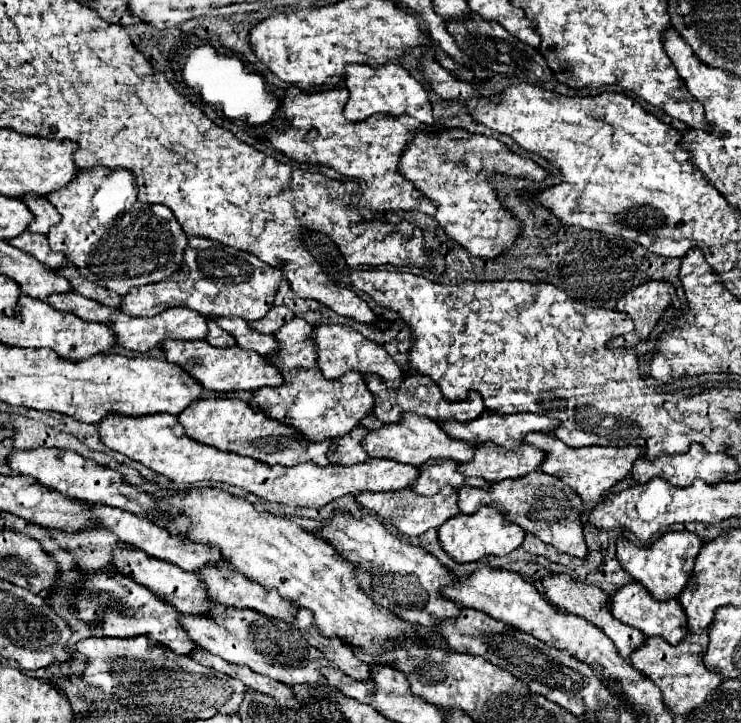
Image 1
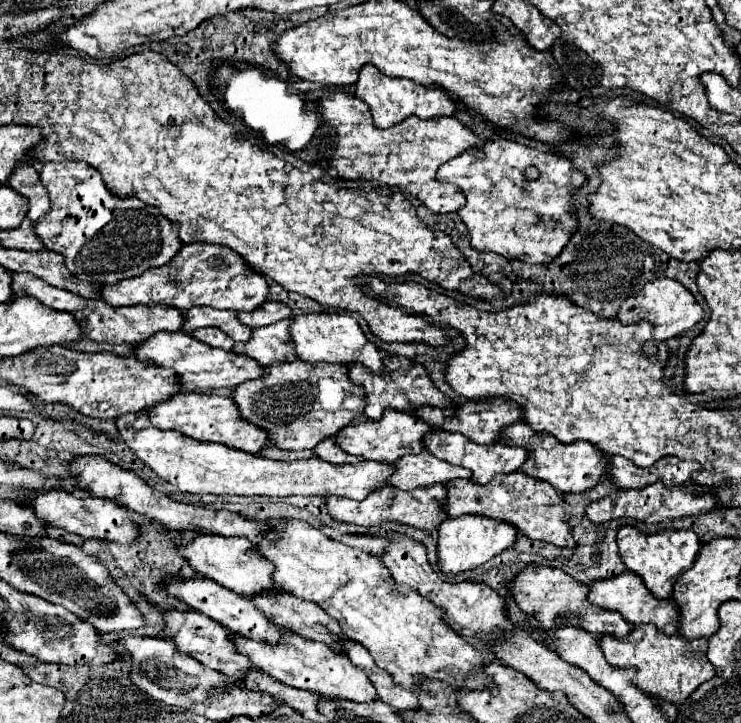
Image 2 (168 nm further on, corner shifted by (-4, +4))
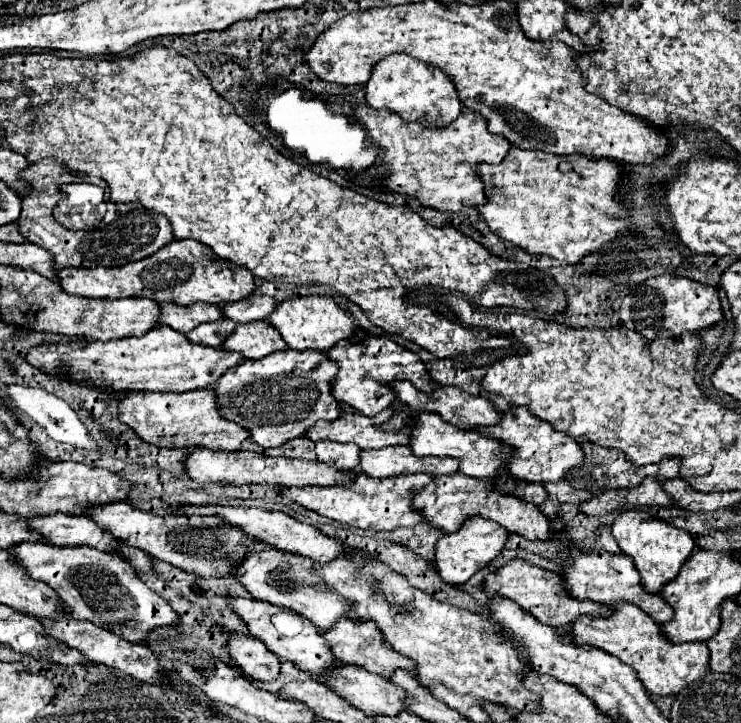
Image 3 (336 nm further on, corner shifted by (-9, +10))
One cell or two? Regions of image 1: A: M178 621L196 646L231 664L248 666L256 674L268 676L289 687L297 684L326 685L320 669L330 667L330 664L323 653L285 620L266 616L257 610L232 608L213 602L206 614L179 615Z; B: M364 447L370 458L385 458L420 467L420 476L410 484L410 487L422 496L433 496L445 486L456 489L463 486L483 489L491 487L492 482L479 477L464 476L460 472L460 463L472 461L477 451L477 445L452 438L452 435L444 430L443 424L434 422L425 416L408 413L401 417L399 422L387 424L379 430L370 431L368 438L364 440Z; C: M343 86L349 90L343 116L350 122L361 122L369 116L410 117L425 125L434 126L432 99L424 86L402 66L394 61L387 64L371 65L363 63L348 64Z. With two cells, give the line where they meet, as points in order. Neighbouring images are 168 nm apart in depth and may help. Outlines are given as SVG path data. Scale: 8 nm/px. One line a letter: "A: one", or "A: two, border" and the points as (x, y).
A: one
B: two, border (460, 462), (432, 460), (419, 466)
C: one

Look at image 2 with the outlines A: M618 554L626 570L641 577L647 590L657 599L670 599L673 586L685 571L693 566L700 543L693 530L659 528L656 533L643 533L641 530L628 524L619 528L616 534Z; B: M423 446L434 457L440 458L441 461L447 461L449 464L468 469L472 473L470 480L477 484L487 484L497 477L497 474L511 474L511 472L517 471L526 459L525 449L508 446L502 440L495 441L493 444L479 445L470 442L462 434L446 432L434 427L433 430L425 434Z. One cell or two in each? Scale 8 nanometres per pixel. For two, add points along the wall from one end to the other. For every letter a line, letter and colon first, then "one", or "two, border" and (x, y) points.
A: one
B: one

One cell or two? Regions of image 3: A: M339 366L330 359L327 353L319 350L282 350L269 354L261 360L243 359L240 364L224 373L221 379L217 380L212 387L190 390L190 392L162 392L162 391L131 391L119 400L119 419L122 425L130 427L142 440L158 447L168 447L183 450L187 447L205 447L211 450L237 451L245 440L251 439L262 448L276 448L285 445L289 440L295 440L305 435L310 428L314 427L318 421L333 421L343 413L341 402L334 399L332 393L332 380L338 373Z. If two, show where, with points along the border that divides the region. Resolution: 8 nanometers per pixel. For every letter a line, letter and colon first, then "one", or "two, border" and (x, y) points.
A: two, border (209, 388), (214, 392), (220, 412), (228, 419), (244, 427), (249, 432), (250, 438)

